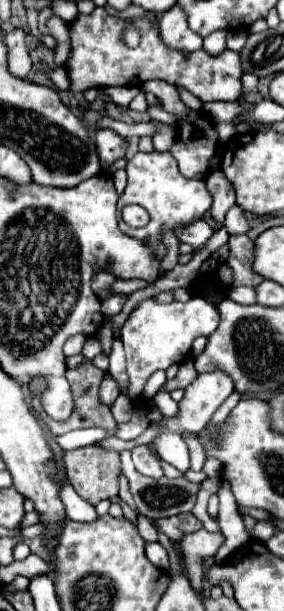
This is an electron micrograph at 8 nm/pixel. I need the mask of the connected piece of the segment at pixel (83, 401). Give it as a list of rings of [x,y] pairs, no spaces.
[[[85,361],[85,363],[79,365],[77,369],[69,369],[69,371],[67,371],[67,381],[69,381],[71,391],[73,391],[73,413],[71,413],[71,417],[69,417],[67,421],[55,421],[55,419],[51,419],[51,417],[43,411],[41,399],[39,399],[39,391],[45,387],[43,381],[33,381],[33,383],[31,383],[31,399],[33,399],[33,401],[31,401],[31,407],[33,407],[33,411],[37,413],[37,417],[49,427],[49,431],[51,431],[53,435],[65,435],[67,431],[71,431],[71,429],[81,429],[81,427],[105,427],[105,429],[115,429],[117,423],[115,423],[113,415],[111,415],[111,409],[109,409],[107,405],[103,405],[101,399],[99,399],[99,385],[101,385],[103,377],[105,377],[105,373],[103,373],[101,369],[97,369],[91,361]]]

